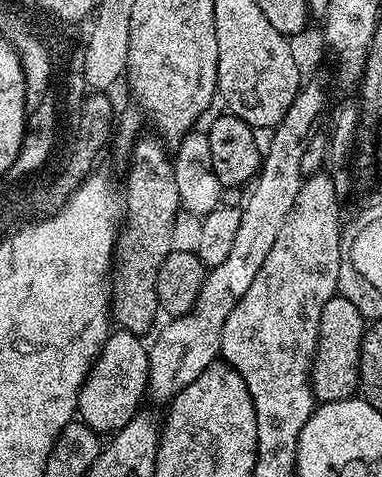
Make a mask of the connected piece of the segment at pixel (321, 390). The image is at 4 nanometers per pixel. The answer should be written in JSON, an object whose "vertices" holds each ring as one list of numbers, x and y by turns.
{"vertices":[[336,294,329,298,329,302,325,302,325,310,321,310,315,361,311,363,310,385,316,401,349,400,356,395,364,331,365,318,359,313,357,306,349,302,349,298]]}

